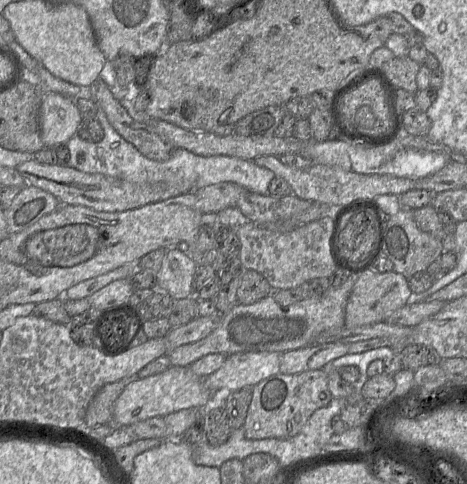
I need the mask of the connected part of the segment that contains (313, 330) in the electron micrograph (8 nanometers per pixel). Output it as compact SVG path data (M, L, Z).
M350 274L339 287L331 287L319 297L281 306L272 295L243 305L236 303L228 312L221 314L219 325L207 337L181 345L168 352L171 366L189 367L193 362L212 353L226 356L243 352L279 352L298 349L313 344L315 337L329 329L345 326L345 307L358 274Z

